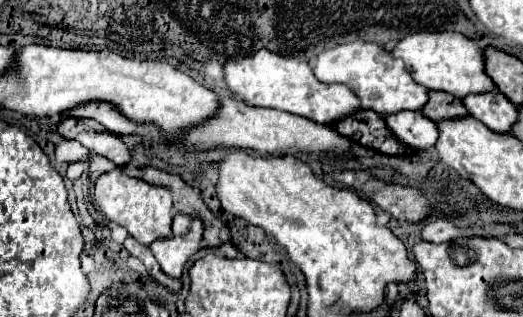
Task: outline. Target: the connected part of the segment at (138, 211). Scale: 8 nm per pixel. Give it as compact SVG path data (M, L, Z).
M115 167L113 171L103 173L97 179L95 201L109 221L115 221L121 227L125 227L131 233L131 237L143 245L149 245L159 237L171 237L171 221L175 217L175 209L173 209L173 193L167 187L127 177L121 169Z

